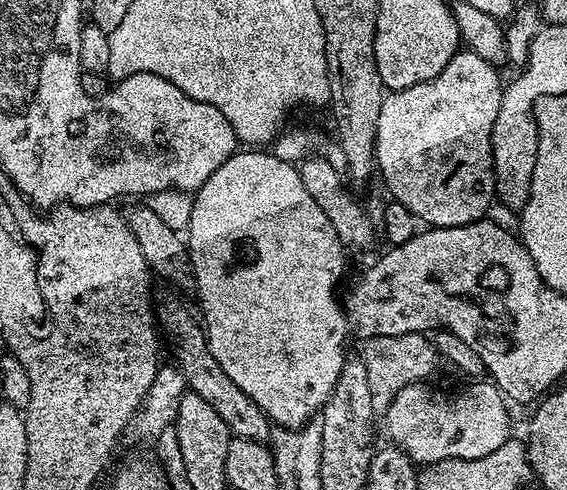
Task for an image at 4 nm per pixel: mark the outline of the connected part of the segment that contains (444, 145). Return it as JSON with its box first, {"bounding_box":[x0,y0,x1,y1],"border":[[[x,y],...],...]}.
{"bounding_box":[375,52,505,228],"border":[[[456,52],[445,70],[429,82],[409,86],[400,92],[388,91],[383,98],[381,118],[377,118],[375,162],[390,195],[405,206],[416,221],[433,228],[460,228],[484,219],[495,200],[495,171],[491,157],[491,131],[497,122],[497,109],[505,87],[499,81],[500,69],[477,58],[477,54]]]}

